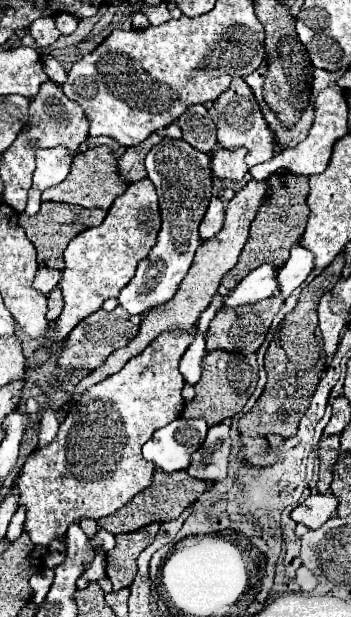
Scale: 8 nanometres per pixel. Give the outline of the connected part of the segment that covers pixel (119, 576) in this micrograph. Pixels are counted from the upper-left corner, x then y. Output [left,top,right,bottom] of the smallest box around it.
[106,522,160,590]

